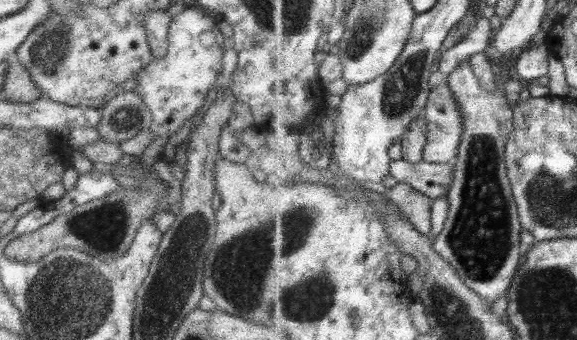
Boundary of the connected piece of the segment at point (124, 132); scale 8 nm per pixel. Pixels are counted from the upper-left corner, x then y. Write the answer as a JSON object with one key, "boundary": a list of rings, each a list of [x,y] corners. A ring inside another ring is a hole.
{"boundary":[[[134,90],[121,91],[100,110],[102,119],[97,130],[106,141],[120,143],[132,139],[152,125],[152,111]]]}

